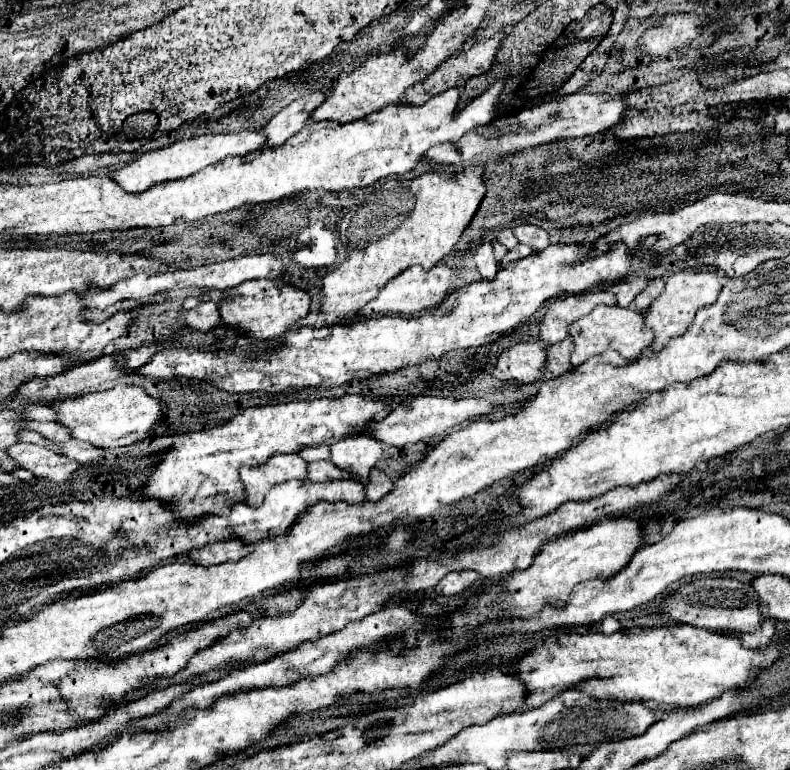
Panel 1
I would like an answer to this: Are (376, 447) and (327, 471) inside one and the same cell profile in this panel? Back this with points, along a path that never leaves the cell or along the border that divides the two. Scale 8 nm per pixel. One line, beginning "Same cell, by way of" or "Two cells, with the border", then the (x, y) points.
Two cells, with the border (330, 460), (338, 468), (360, 477), (361, 481)

